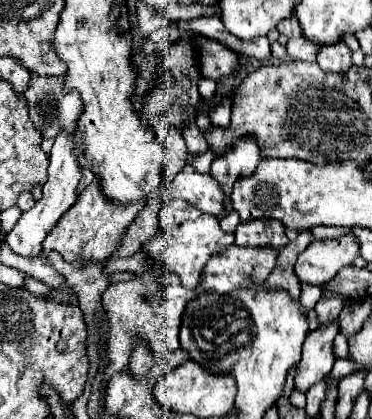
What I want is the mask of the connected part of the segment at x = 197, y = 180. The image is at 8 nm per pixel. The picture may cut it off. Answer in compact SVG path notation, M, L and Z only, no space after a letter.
M183 169L175 175L169 187L169 199L185 199L193 207L209 215L223 215L225 195L211 175L201 175L193 169Z

